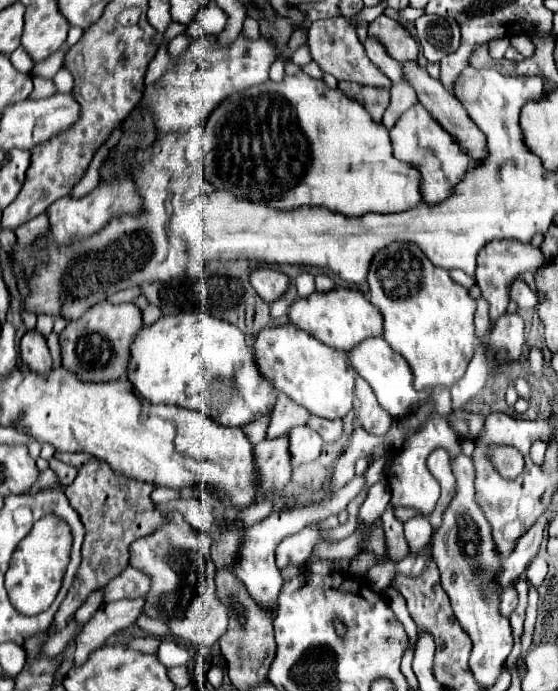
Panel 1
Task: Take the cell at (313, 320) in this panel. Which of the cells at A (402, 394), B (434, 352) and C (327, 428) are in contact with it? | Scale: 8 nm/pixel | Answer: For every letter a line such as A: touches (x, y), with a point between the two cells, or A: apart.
A: touches (364, 340)
B: touches (380, 312)
C: apart

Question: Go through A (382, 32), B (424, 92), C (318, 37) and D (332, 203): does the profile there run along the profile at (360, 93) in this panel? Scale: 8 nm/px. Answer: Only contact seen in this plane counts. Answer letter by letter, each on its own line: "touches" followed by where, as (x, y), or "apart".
A: apart
B: apart
C: touches (364, 85)
D: touches (359, 102)

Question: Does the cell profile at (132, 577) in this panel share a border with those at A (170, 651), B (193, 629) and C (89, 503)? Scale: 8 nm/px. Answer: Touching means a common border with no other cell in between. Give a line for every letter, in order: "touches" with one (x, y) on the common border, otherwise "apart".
A: apart
B: touches (144, 574)
C: touches (114, 577)

